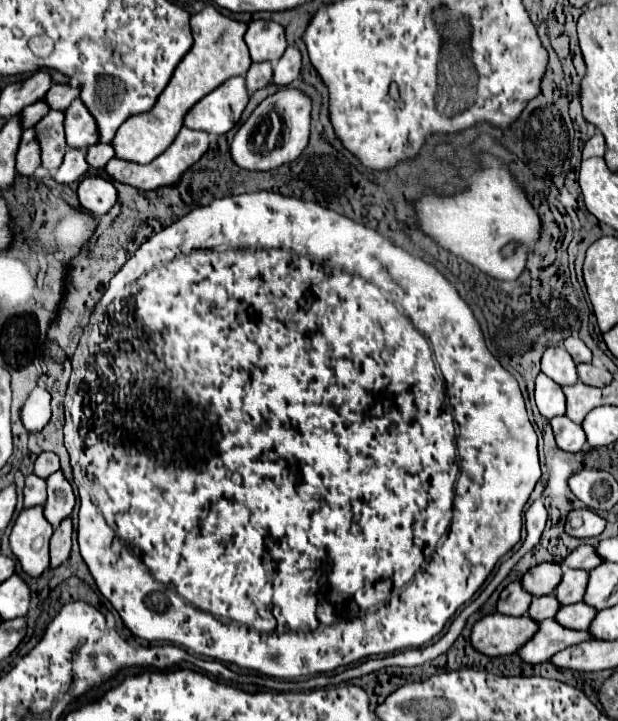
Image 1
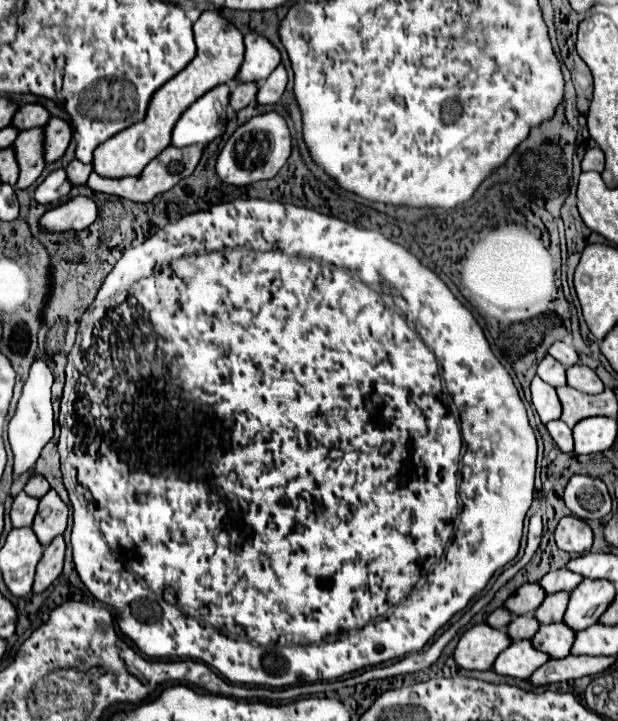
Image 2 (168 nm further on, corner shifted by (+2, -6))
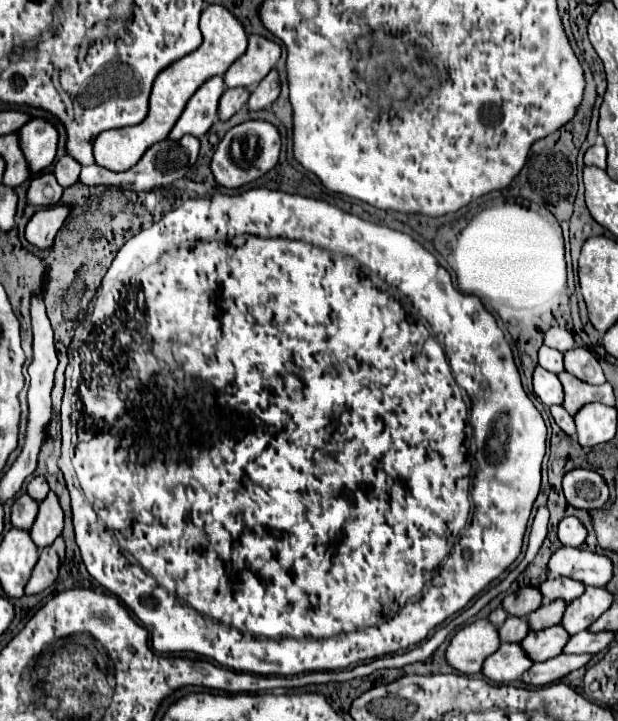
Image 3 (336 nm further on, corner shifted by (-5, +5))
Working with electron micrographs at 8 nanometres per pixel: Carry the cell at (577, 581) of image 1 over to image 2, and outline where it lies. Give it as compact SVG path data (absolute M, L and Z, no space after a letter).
M555 592L551 596L545 596L543 604L535 610L535 618L539 620L539 624L561 622L563 620L563 612L567 610L569 596L571 596L569 592Z

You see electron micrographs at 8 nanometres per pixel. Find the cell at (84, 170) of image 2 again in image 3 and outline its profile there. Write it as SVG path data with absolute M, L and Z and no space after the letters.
M64 155L64 157L60 157L60 159L56 161L56 165L54 165L54 177L56 177L56 181L58 181L62 187L70 187L70 185L74 185L74 183L78 181L80 169L82 169L82 167L80 167L72 157Z

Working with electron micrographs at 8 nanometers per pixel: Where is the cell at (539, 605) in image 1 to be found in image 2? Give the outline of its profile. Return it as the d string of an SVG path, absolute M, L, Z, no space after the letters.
M533 614L513 616L513 620L509 624L509 636L511 638L533 638L537 630L539 630L539 622L535 620Z

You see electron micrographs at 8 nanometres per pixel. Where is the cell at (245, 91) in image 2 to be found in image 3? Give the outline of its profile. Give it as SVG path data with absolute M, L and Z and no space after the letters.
M226 89L220 97L220 103L218 103L218 117L220 121L228 121L236 111L240 111L246 101L248 101L248 95L250 91L248 89Z

